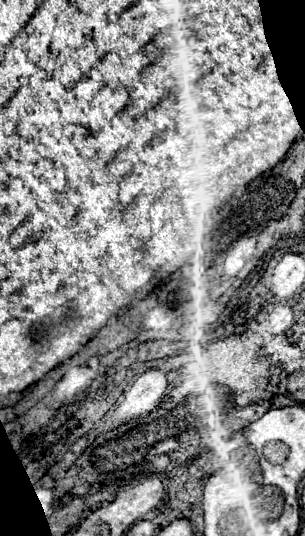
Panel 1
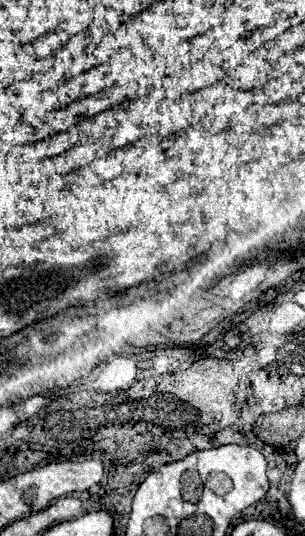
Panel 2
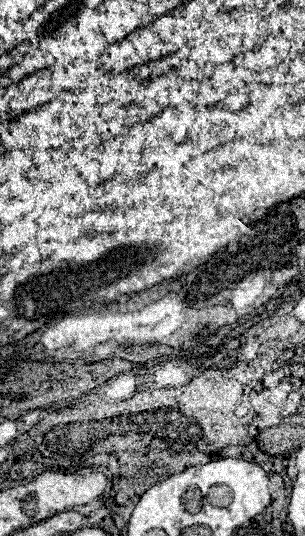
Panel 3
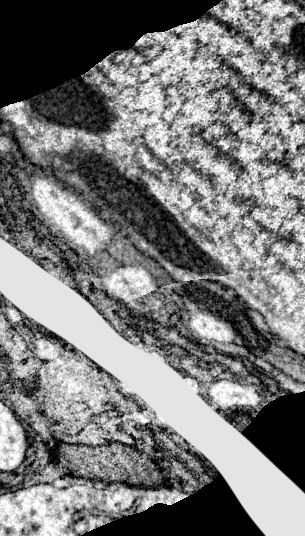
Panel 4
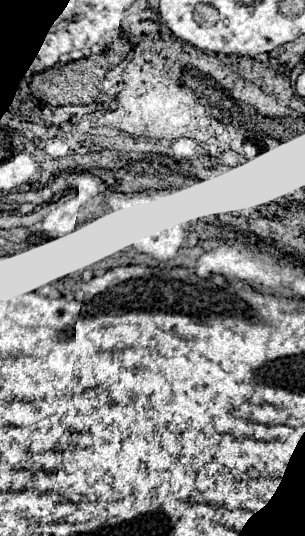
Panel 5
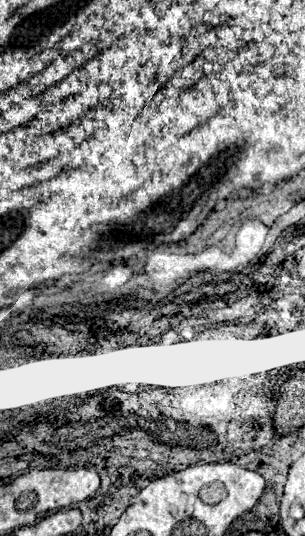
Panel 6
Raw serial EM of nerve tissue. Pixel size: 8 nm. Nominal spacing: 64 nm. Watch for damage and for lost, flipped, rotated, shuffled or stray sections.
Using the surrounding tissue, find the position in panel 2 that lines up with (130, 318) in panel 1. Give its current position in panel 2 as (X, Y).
(110, 307)

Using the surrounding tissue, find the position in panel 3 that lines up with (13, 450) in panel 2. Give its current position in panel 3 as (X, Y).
(14, 462)

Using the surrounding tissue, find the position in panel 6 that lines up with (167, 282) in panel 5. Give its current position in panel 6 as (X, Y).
(142, 241)

